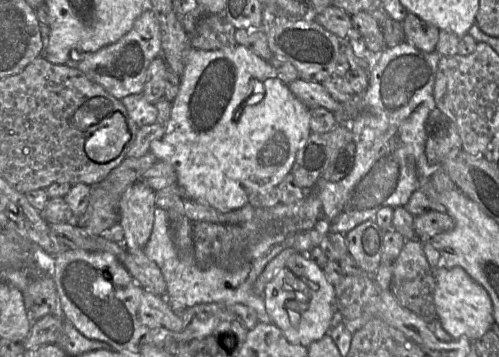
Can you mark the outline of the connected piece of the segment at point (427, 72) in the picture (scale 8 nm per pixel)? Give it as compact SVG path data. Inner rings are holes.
M407 41L391 48L387 47L378 54L378 60L370 70L368 87L362 93L364 111L353 121L342 124L352 132L352 141L356 146L351 172L338 182L329 182L323 180L322 177L319 178L304 198L292 205L279 203L271 208L261 208L247 204L236 209L236 214L240 216L238 225L243 228L244 239L234 244L232 249L232 270L218 266L200 269L195 261L194 249L193 251L178 250L175 246L170 234L169 214L165 209L156 207L152 233L143 252L161 270L167 285L164 299L171 309L181 306L189 308L208 303L243 304L256 312L259 322L270 324L271 319L266 312L263 296L257 295L253 286L273 258L287 248L307 253L310 249L319 247L326 235L330 233L346 235L356 226L373 220L376 213L383 207L404 207L411 195L420 188L422 180L429 178L433 170L425 155L425 142L428 137L427 119L436 108L433 90L440 58L436 50L426 53Z

